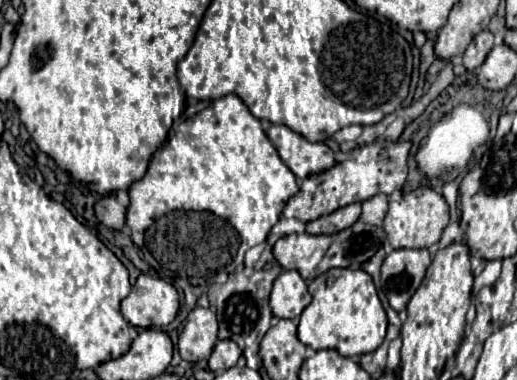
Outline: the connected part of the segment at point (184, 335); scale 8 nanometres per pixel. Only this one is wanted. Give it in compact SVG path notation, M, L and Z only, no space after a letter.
M193 308L179 332L179 354L187 362L199 362L213 352L217 342L217 318L209 308Z

